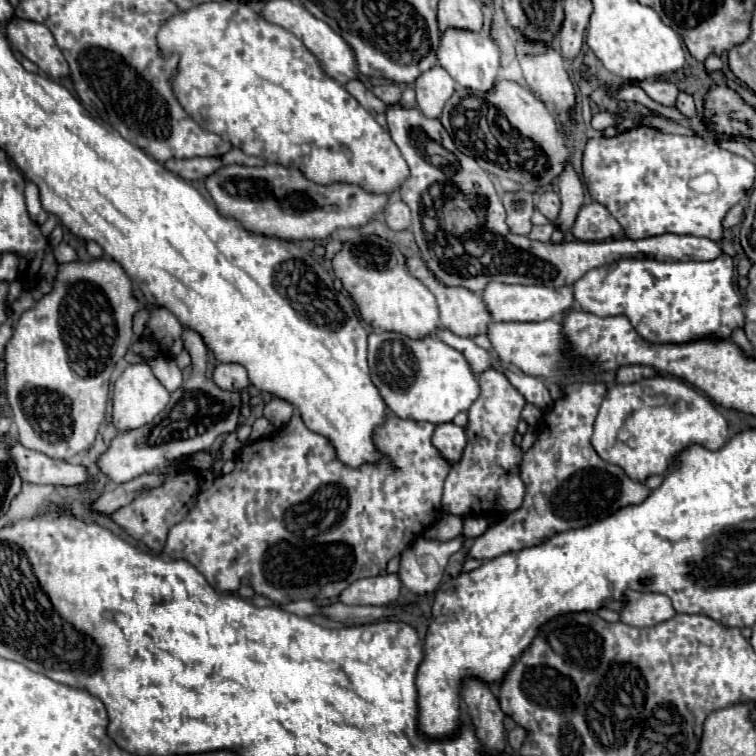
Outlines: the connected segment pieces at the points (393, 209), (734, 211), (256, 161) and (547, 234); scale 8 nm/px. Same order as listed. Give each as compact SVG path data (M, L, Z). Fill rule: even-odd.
M391 199L383 209L383 219L389 229L405 231L411 229L411 211L401 199Z
M735 205L735 207L731 207L731 211L725 215L723 227L725 227L725 229L735 227L737 223L741 223L741 219L743 219L743 207L741 207L741 205Z
M233 147L229 153L225 153L223 157L221 157L221 161L225 163L225 165L229 165L229 163L239 163L239 165L263 165L265 161L263 159L259 159L259 157L249 157L249 155L245 155L241 149L237 149L237 147Z
M547 223L547 225L535 225L529 233L529 239L533 241L541 241L541 243L547 243L551 239L551 233L555 231L555 225L553 223Z

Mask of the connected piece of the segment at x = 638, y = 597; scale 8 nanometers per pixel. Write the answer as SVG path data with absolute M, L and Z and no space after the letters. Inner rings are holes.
M627 591L627 605L621 613L621 621L633 627L653 627L673 619L675 615L677 611L667 595Z

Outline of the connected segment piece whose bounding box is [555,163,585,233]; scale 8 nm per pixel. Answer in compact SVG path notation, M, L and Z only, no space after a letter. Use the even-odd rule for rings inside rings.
M567 163L567 171L563 171L563 175L557 179L559 185L559 195L561 195L561 213L557 219L557 229L561 229L563 233L567 233L573 223L575 217L583 205L583 183L577 177L577 173L573 171L571 163Z

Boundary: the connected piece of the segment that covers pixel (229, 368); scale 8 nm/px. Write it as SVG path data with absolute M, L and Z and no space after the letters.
M219 363L215 369L213 369L213 381L223 387L223 389L229 389L229 391L241 391L243 395L243 401L249 399L247 395L247 371L237 365L237 363Z

